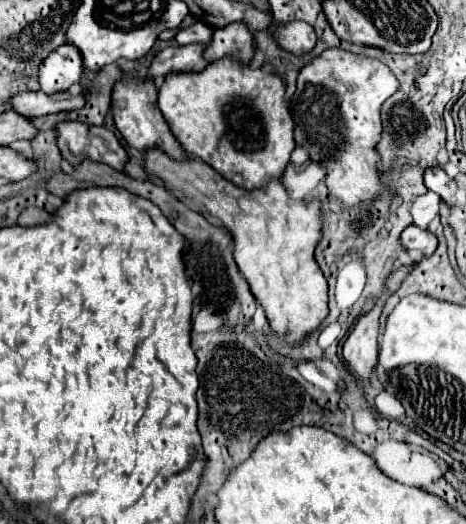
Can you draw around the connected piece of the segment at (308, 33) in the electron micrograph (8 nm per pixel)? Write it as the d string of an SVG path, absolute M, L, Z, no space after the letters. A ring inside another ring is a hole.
M290 22L290 24L284 24L280 28L276 28L274 32L274 38L278 40L278 44L300 56L300 54L306 54L314 48L316 44L316 34L314 34L314 28L310 28L310 24L306 22Z

